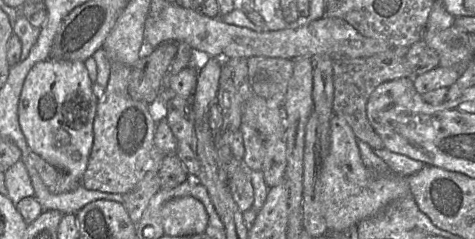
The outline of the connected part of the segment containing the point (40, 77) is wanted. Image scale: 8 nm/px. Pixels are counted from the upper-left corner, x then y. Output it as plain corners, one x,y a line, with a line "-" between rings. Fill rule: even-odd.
47,59
27,74
18,107
19,124
30,150
81,181
94,141
97,100
92,84
84,62

